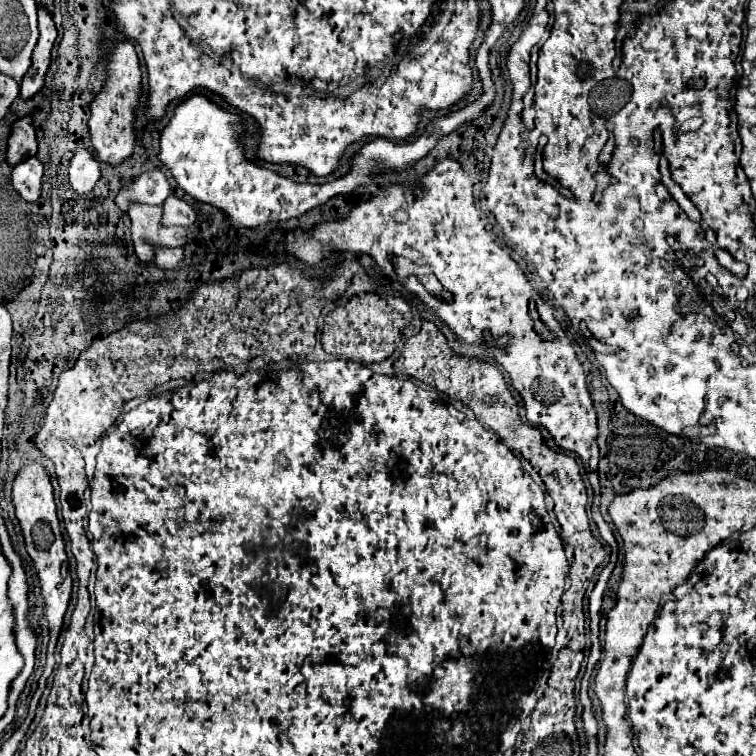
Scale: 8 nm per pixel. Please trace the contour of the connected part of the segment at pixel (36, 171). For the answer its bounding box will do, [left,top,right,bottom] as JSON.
[13,157,43,201]

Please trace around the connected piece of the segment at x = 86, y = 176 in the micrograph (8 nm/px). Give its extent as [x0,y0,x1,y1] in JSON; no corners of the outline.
[69,145,101,195]

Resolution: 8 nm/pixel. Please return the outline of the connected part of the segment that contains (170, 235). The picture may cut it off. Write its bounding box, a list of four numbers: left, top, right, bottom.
[127,201,185,263]

